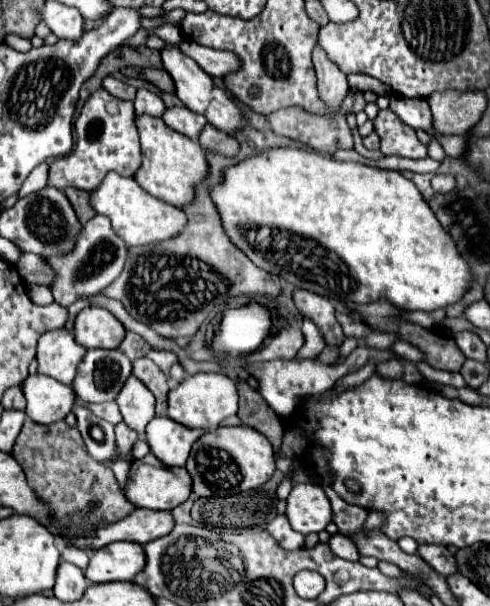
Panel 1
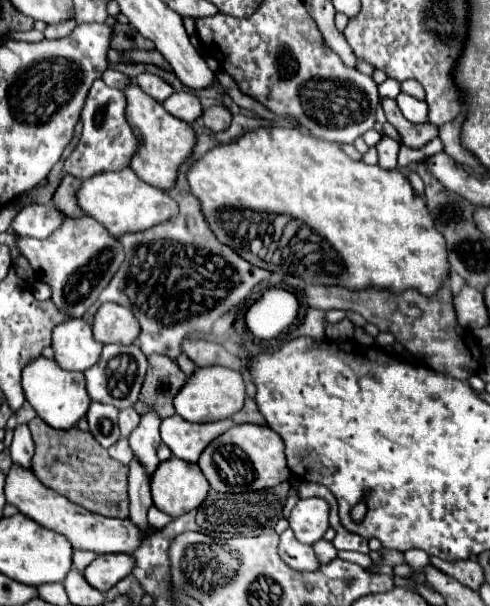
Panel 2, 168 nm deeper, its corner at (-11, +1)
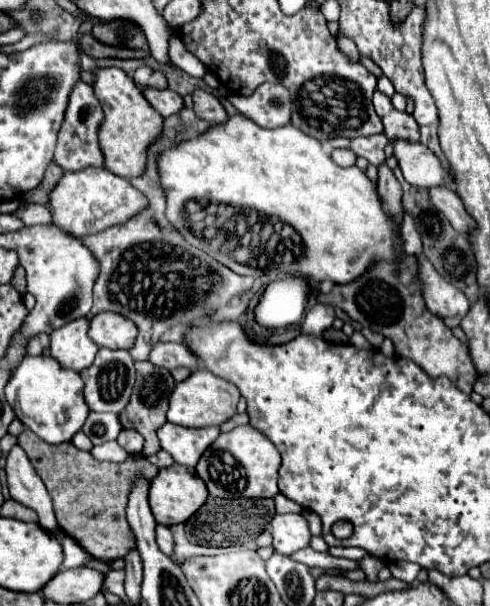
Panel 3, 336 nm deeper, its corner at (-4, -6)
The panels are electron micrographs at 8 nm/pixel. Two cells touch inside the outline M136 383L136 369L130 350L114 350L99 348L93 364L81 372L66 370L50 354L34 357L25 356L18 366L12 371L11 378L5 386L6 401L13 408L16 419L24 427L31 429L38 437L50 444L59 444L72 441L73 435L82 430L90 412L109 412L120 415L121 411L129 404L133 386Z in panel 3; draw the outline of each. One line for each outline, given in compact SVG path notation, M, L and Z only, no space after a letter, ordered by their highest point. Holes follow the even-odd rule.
M99 348L93 364L80 372L84 381L84 400L90 412L109 412L120 415L129 404L133 386L136 383L136 369L130 350Z
M50 354L25 356L12 371L5 386L5 395L16 419L50 444L72 441L73 435L82 430L90 413L84 400L84 381L80 372L63 369Z

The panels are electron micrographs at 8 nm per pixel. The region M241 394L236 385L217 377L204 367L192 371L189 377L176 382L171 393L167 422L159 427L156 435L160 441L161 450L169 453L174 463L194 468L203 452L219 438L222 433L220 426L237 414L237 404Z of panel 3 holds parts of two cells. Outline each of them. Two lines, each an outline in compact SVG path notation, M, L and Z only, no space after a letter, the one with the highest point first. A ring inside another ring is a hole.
M202 367L192 371L185 380L176 382L169 399L166 419L167 422L188 428L221 426L237 414L240 397L241 394L236 385Z
M165 422L156 435L161 450L169 453L174 463L194 468L203 452L219 438L220 426L188 428Z

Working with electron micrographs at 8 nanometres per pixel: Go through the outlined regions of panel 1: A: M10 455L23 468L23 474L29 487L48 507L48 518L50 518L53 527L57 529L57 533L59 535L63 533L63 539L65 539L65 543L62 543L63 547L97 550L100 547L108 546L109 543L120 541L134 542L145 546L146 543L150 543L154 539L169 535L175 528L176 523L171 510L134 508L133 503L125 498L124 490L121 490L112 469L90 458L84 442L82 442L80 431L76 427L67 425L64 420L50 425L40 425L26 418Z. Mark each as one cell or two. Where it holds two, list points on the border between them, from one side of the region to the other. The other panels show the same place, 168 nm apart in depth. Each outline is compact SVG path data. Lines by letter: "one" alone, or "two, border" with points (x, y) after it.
A: two, border (134, 508), (116, 522), (97, 526), (89, 536), (77, 538), (73, 542), (74, 546)

